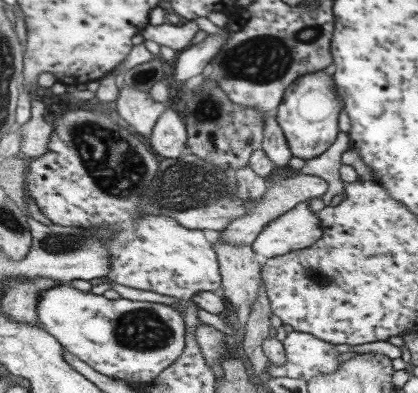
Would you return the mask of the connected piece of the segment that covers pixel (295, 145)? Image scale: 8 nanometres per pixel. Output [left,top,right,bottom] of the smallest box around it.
[273,70,343,161]

